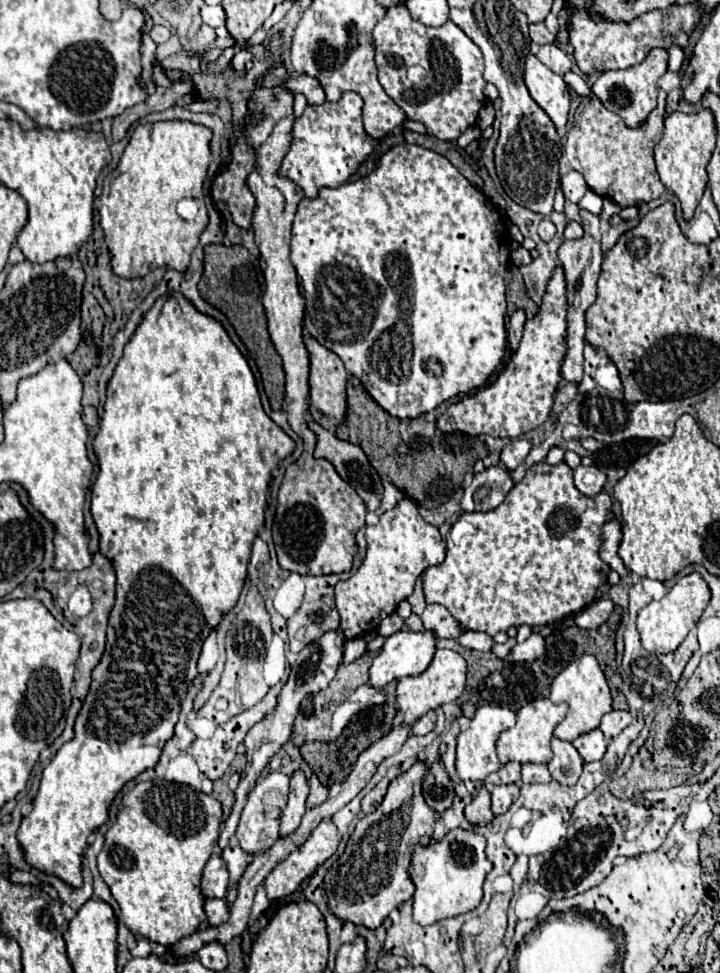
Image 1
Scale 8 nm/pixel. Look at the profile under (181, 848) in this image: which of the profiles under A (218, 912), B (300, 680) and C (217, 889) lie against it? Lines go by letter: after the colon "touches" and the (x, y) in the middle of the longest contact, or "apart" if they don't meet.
A: touches (204, 909)
B: touches (219, 834)
C: touches (202, 874)

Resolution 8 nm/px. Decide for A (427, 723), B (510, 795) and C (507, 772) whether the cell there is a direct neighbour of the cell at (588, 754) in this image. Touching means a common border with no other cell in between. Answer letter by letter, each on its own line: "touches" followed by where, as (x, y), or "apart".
A: apart
B: apart
C: apart

